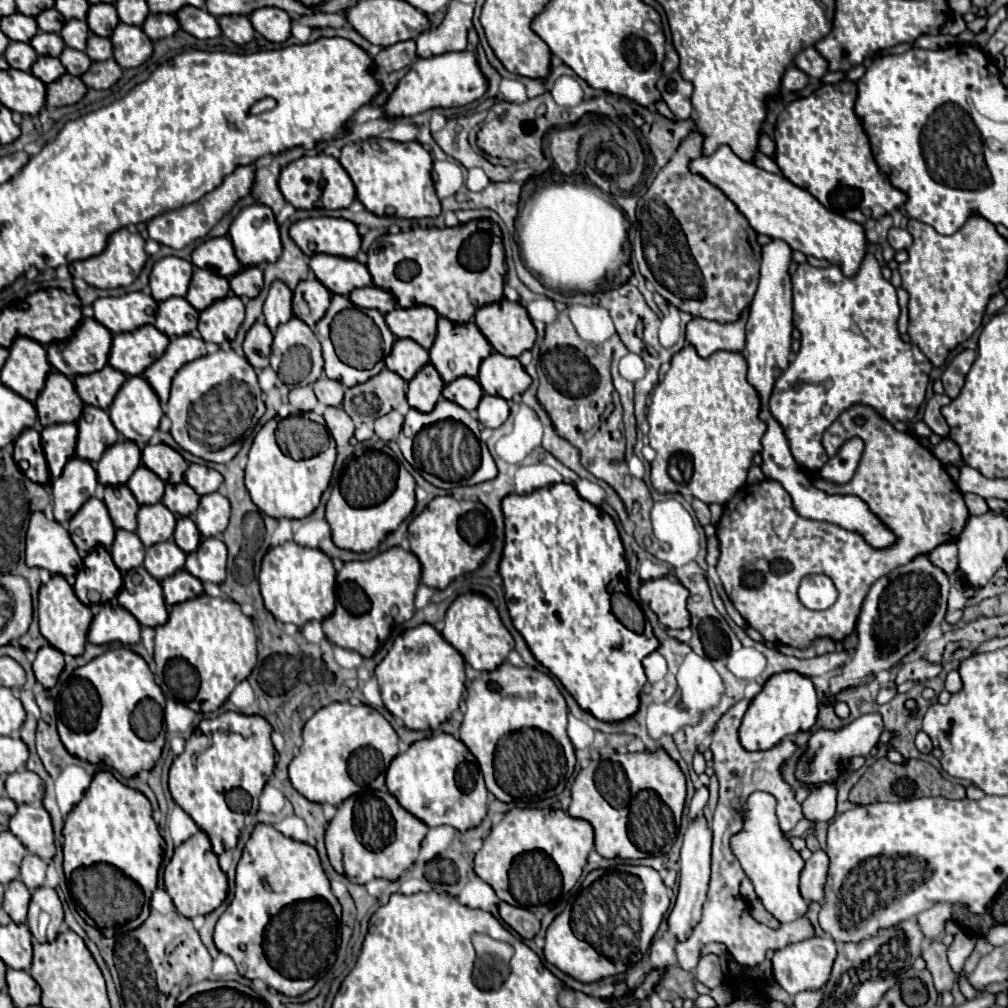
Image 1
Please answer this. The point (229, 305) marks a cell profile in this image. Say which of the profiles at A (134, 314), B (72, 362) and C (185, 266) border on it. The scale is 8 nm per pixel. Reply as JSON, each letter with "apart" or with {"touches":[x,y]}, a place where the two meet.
{"A":"apart","B":"apart","C":"apart"}

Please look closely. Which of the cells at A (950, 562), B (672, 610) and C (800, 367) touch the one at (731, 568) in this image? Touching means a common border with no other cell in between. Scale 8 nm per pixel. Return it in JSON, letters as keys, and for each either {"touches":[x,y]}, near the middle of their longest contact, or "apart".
{"A":{"touches":[940,545]},"B":"apart","C":{"touches":[869,406]}}

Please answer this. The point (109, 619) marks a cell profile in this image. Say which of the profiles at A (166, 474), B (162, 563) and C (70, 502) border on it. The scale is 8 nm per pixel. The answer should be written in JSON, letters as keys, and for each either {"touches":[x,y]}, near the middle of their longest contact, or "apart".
{"A":"apart","B":"apart","C":"apart"}

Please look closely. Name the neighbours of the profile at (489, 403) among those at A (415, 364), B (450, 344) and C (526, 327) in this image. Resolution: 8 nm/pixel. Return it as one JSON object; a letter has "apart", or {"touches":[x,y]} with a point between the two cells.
{"A":"apart","B":"apart","C":"apart"}

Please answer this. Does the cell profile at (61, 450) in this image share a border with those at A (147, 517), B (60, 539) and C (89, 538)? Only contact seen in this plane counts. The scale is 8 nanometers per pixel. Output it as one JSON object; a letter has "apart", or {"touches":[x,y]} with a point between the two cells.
{"A":"apart","B":"apart","C":"apart"}

